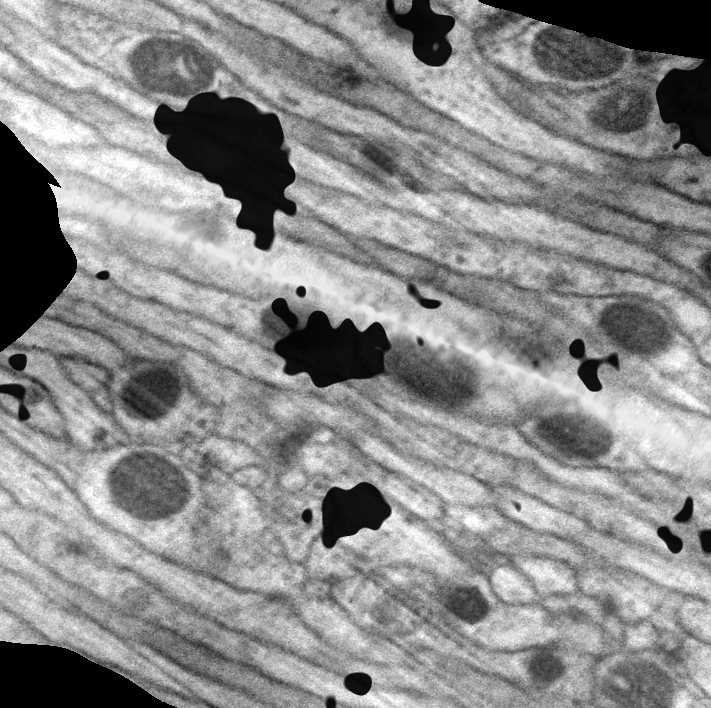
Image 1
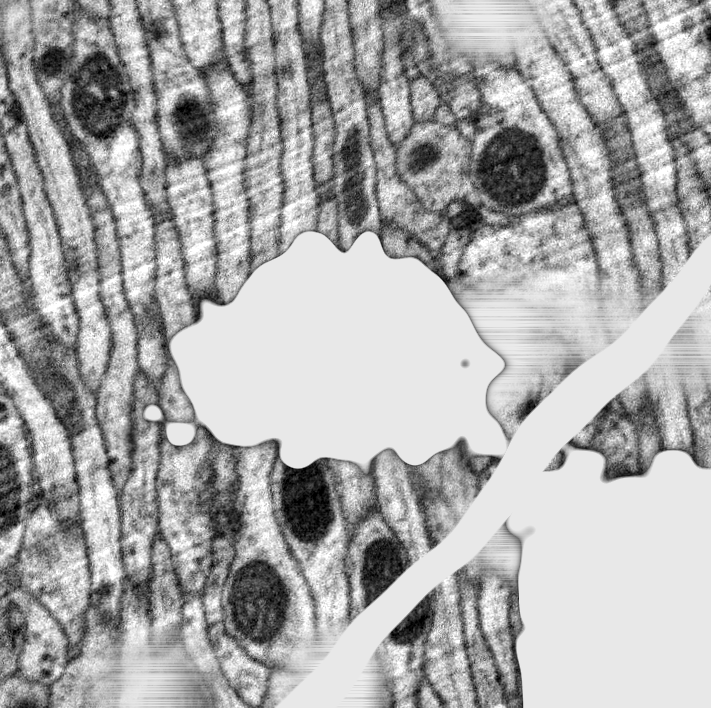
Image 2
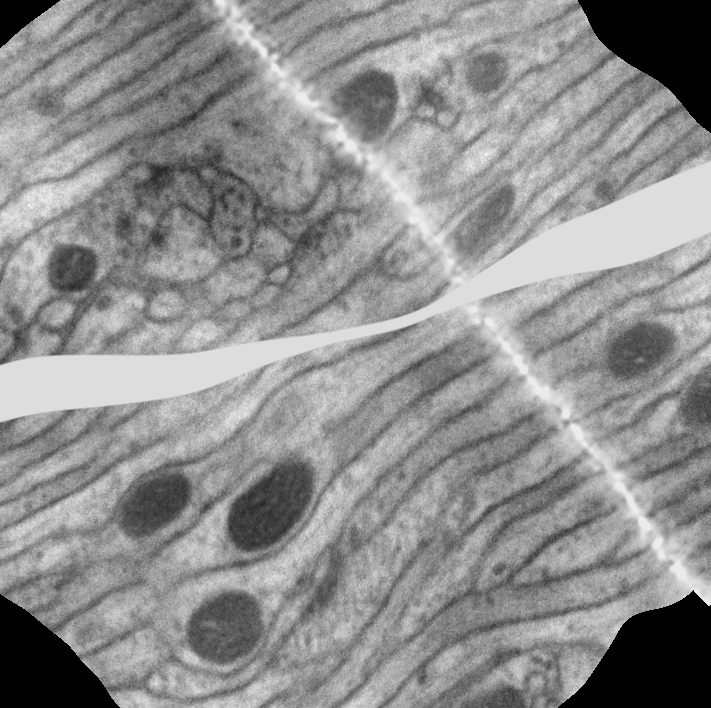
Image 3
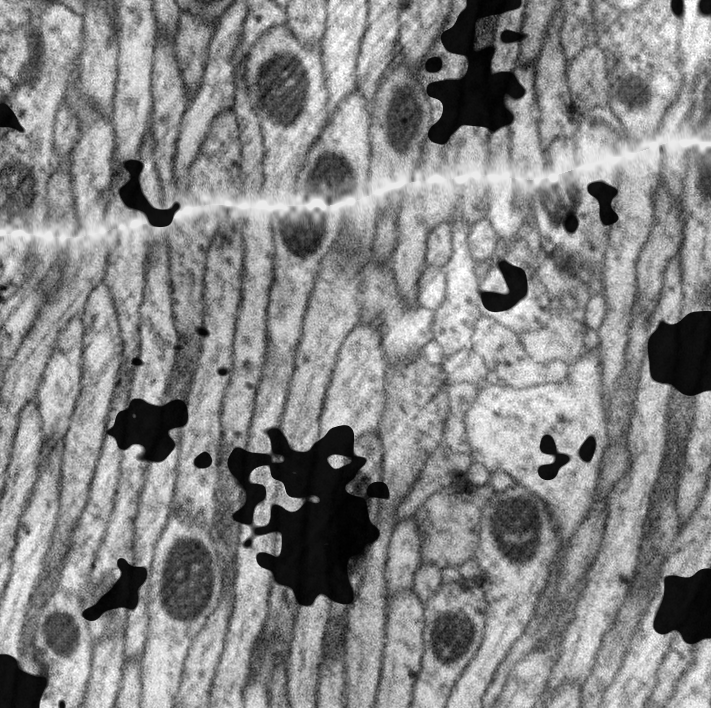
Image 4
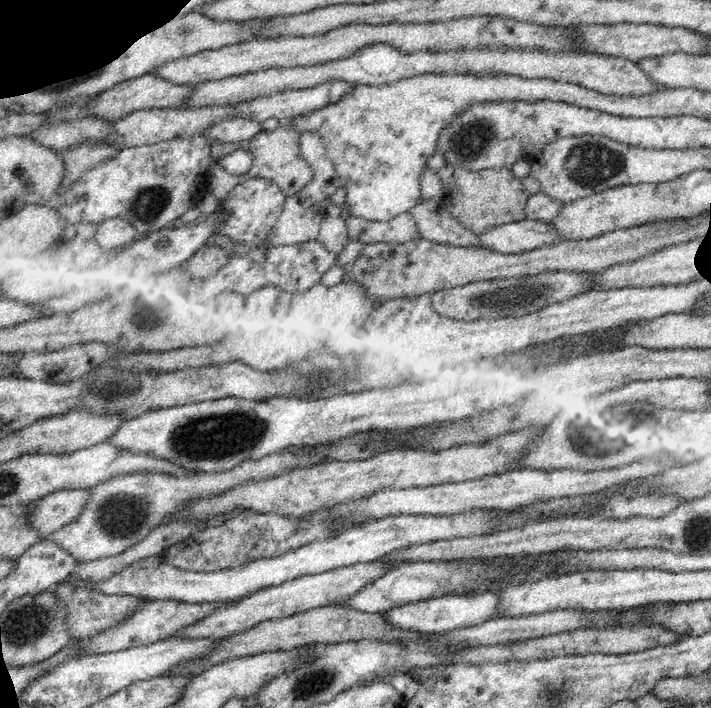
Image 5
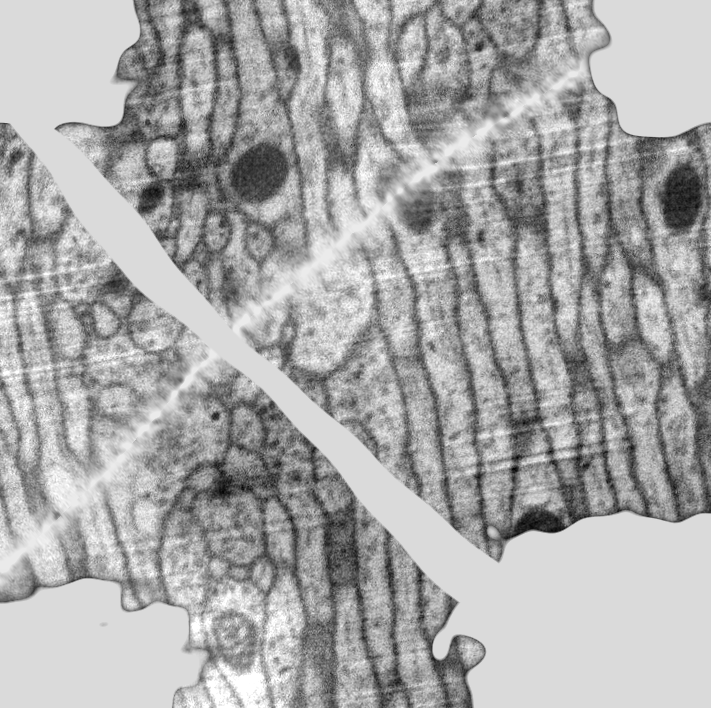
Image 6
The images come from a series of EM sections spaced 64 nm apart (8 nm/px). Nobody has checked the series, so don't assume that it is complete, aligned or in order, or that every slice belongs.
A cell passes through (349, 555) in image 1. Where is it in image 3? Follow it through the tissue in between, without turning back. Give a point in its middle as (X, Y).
(185, 188)

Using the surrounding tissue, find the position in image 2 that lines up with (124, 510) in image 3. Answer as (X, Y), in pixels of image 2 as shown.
(420, 629)

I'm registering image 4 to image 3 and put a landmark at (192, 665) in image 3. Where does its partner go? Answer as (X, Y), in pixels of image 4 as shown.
(274, 37)

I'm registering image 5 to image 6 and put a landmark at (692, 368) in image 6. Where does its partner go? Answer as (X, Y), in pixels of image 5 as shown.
(482, 634)

